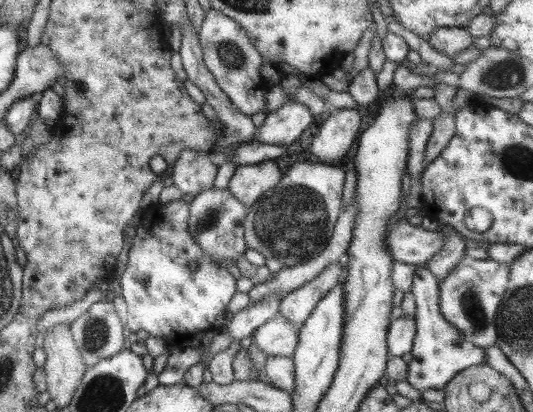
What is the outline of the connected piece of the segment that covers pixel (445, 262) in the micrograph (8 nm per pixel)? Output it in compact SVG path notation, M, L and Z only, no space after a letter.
M445 227L443 231L446 240L444 248L436 253L426 264L426 268L441 282L451 273L451 270L463 259L467 245L463 242L461 233Z

